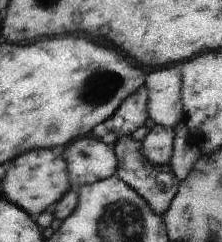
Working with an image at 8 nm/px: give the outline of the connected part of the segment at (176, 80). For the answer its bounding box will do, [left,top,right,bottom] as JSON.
[146,65,184,131]

